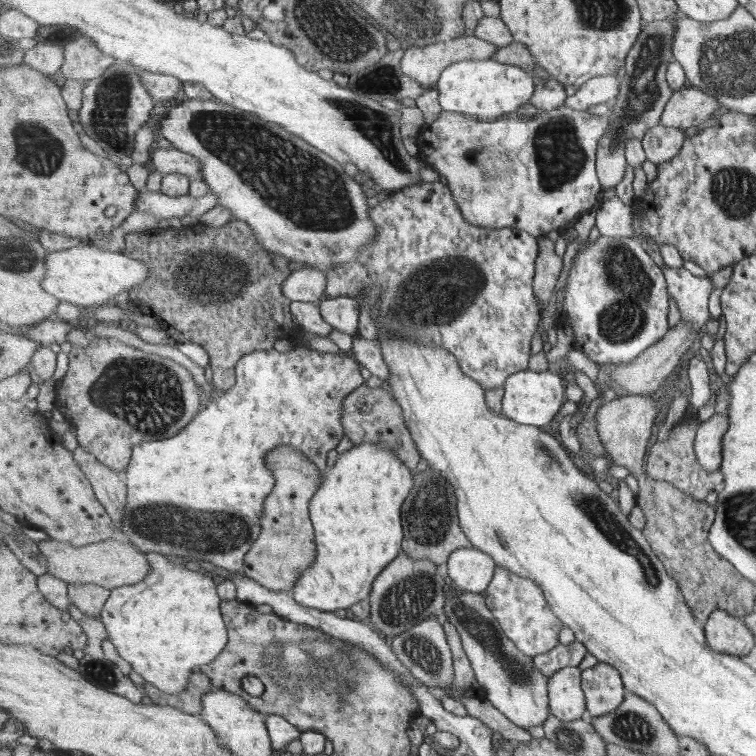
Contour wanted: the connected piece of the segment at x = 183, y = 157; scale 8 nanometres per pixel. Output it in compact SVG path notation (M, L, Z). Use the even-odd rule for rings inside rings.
M173 146L168 149L159 148L155 151L151 157L151 164L163 175L177 173L187 175L191 179L203 176L199 158Z

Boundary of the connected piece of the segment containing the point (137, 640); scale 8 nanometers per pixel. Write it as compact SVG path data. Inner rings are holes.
M150 552L148 559L151 563L149 576L143 582L114 588L99 618L119 654L146 682L167 694L185 694L189 676L203 665L213 664L229 642L228 624L220 606L223 601L217 596L218 579L202 570L188 570L172 556Z

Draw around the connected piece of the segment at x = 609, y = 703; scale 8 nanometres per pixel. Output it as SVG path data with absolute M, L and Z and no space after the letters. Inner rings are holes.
M602 661L583 670L583 690L587 711L592 717L603 716L617 710L626 696L620 670Z

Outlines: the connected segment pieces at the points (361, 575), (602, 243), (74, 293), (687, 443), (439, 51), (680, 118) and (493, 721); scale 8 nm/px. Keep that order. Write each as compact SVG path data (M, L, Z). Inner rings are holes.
M367 443L338 455L338 460L324 475L321 488L311 500L312 522L317 534L317 561L297 579L293 598L296 602L320 611L351 609L373 593L373 584L379 574L403 552L405 538L401 507L413 492L413 474L395 451Z
M600 234L595 241L580 245L578 251L579 253L576 253L572 259L571 269L565 283L564 304L561 312L562 321L560 321L560 324L566 322L573 331L576 331L576 349L587 355L588 359L597 365L634 361L639 358L640 354L643 354L645 350L648 350L651 346L657 345L657 342L660 342L668 334L668 330L671 329L671 324L669 324L670 294L665 272L663 272L662 268L657 266L657 264L653 263L650 250L646 247L645 243L637 237L613 238Z
M93 244L48 252L46 261L48 269L44 280L45 290L61 301L81 307L100 308L105 304L112 304L115 296L123 291L129 292L133 286L141 285L152 276L152 270L143 264L144 260L135 260L123 253L96 248Z
M683 416L680 418L665 441L656 441L651 445L649 455L646 458L646 470L649 478L671 482L685 491L686 495L691 495L694 499L704 501L707 492L709 492L707 472L703 472L703 468L696 462L694 451L696 430L699 424L700 421L697 416Z
M476 34L451 39L449 42L437 42L433 46L425 47L409 47L405 52L405 56L401 59L401 68L407 76L411 76L413 80L419 80L426 89L435 88L442 72L452 64L469 60L485 60L492 58L499 46L491 42L487 42Z
M683 87L674 91L673 97L669 99L660 125L685 130L708 120L709 114L721 105L719 98L713 98L697 87Z
M461 696L459 700L463 701L469 715L485 722L493 730L498 731L503 738L518 741L519 743L525 742L525 744L533 740L533 736L525 728L521 729L520 726L509 720L501 710L485 698Z

